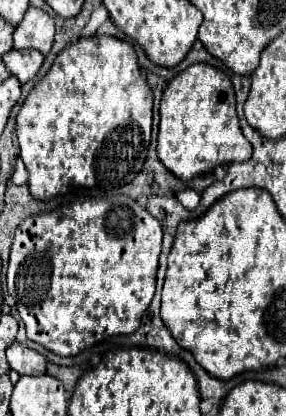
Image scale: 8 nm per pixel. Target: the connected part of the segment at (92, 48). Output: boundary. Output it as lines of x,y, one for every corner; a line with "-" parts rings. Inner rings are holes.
107,35
79,39
65,47
49,73
31,89
17,115
19,157
29,171
29,193
47,201
65,195
73,187
115,189
131,183
143,167
151,139
153,93
141,75
135,49
127,41

